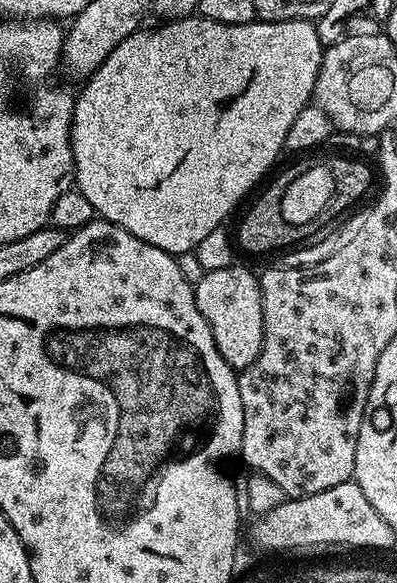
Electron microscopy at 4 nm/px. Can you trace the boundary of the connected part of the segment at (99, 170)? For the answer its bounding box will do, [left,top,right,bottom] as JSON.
[70,16,326,256]

